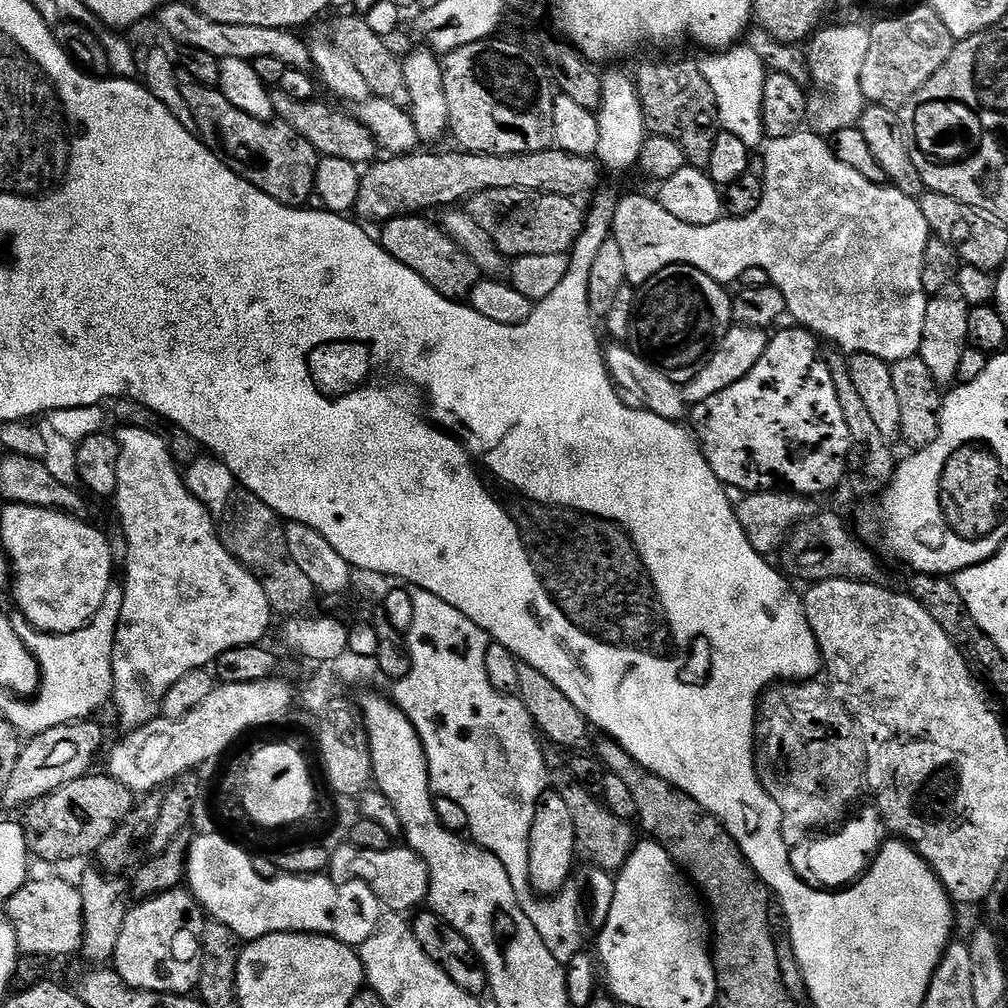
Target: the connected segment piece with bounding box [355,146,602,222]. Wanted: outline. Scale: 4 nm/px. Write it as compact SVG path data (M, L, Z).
M555 146L541 152L523 152L517 156L491 156L485 152L432 152L436 150L424 150L428 152L413 151L411 154L396 154L391 158L381 159L373 163L363 173L360 186L356 190L355 211L361 212L368 220L380 220L387 222L393 216L403 213L413 204L413 209L424 210L427 204L448 204L444 206L456 206L465 201L475 192L481 192L486 188L531 188L542 192L559 192L573 198L579 197L579 192L591 193L597 187L602 168L591 156L579 156L562 151Z

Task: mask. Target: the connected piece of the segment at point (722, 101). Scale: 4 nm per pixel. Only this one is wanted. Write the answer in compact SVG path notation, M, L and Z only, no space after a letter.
M733 46L713 51L705 60L699 61L702 74L710 84L716 99L716 115L723 131L742 138L750 146L761 143L760 135L765 135L764 111L762 110L762 94L764 93L764 77L766 67L764 60L752 48Z

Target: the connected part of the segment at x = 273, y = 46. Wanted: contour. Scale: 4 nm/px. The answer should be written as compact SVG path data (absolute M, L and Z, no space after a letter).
M168 3L158 13L164 32L172 40L184 44L188 48L206 50L206 54L215 56L217 60L226 58L242 58L253 62L260 60L288 60L284 62L304 62L309 59L310 48L299 40L295 31L286 28L271 28L270 26L230 26L222 22L210 22L206 14L202 14L191 3Z

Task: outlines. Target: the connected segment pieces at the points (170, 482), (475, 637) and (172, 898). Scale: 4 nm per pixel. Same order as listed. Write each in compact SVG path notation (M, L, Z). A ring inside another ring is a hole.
M124 428L121 432L115 433L116 445L120 448L118 454L118 486L114 503L116 503L116 512L120 515L120 524L124 527L124 536L128 539L128 577L122 581L124 589L124 605L120 611L120 623L116 626L116 644L112 648L112 678L114 681L114 705L116 704L116 712L120 715L120 724L127 730L135 730L143 728L149 720L153 719L160 712L160 703L164 700L165 693L168 692L168 687L174 682L178 682L178 678L182 678L185 672L193 672L196 668L204 668L208 663L218 657L225 651L226 646L232 645L255 645L257 642L263 641L263 636L267 634L268 627L272 624L272 616L274 617L274 609L271 602L266 598L264 587L261 586L255 575L250 574L249 569L245 568L244 564L222 542L217 542L212 548L212 556L204 556L204 548L198 541L204 536L204 528L200 523L206 517L206 509L204 503L196 497L195 492L191 492L187 484L184 482L181 469L176 469L176 460L172 457L172 452L168 449L168 444L156 432L151 432L148 428ZM194 583L197 590L206 592L208 590L216 592L216 600L208 598L200 598L198 600L184 600L183 592L178 590L172 593L172 588L180 588L184 584ZM161 592L165 596L165 612L160 616L160 628L164 633L161 634L160 648L156 648L156 616L152 613L152 603L156 600L156 595Z
M416 588L412 597L414 622L406 633L408 657L412 659L412 665L395 681L396 689L390 692L391 699L418 730L424 747L424 760L428 764L428 781L432 783L433 793L458 802L458 806L466 810L467 831L471 839L488 852L494 853L502 862L526 918L533 923L550 954L566 966L583 951L580 892L568 884L555 894L544 897L537 894L529 880L530 830L536 800L515 800L508 793L508 784L504 781L504 776L526 775L532 768L532 760L528 756L541 755L538 729L519 695L500 692L490 682L486 674L486 650L490 643L488 633L482 631L462 610L424 588Z
M187 887L171 888L157 896L149 896L139 901L140 905L129 907L128 917L122 926L122 935L118 937L118 946L114 957L116 973L131 988L145 988L151 992L179 992L188 994L200 982L200 939L206 923L206 913Z

